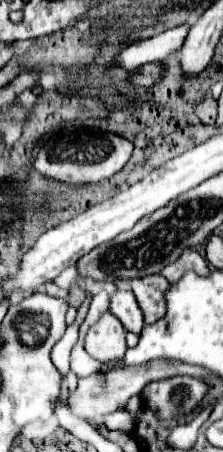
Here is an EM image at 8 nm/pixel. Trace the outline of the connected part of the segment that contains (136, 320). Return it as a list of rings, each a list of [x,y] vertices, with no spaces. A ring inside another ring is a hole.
[[[124,289],[116,291],[110,299],[110,311],[120,319],[120,323],[126,327],[126,331],[140,335],[140,331],[144,327],[144,319],[142,319],[142,311],[140,311],[138,301],[132,291],[124,291]]]

